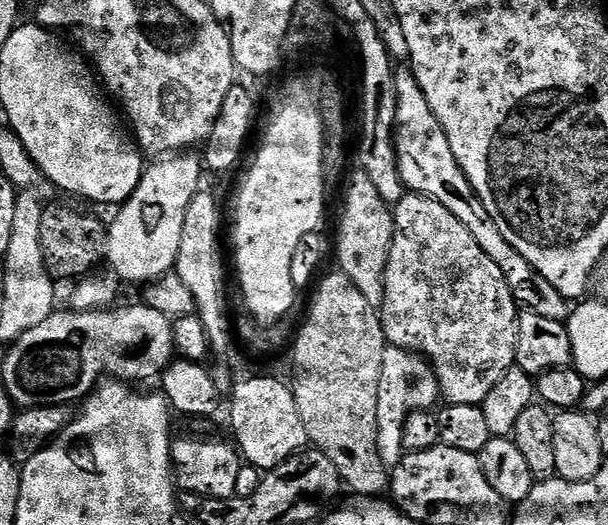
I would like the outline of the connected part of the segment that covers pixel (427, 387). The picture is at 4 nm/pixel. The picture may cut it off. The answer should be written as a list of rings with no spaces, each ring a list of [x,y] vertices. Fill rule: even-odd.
[[[388,345],[385,356],[381,356],[381,380],[377,388],[377,448],[384,464],[395,467],[405,453],[403,429],[407,417],[414,410],[431,410],[440,398],[439,377],[430,362],[412,350]]]

